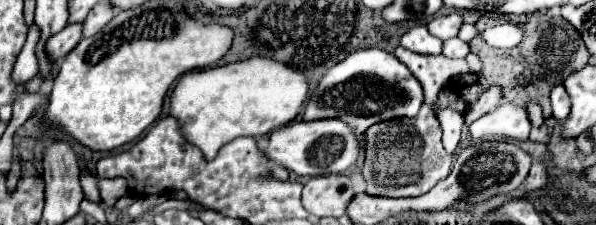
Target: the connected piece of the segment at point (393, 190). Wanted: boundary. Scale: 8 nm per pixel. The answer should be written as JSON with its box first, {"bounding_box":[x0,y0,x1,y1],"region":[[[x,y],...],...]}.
{"bounding_box":[364,104,452,198],"region":[[[428,104],[414,118],[396,118],[374,124],[364,132],[364,166],[366,192],[372,196],[404,198],[426,194],[438,180],[446,178],[452,168],[452,156],[442,146],[442,130],[436,114]]]}

